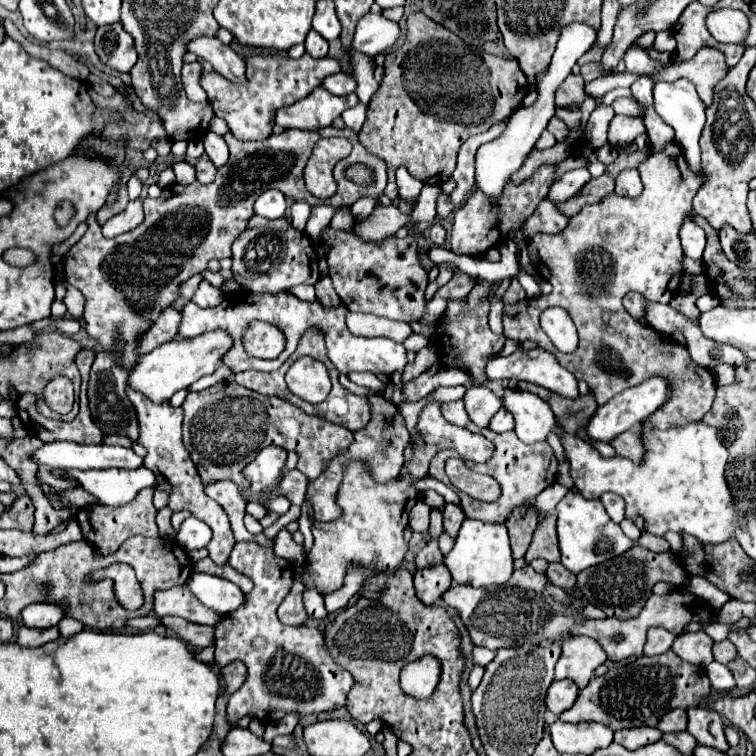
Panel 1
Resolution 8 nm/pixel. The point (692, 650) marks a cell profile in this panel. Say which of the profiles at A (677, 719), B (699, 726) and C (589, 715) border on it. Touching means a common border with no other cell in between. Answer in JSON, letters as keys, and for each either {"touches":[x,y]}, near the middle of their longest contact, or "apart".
{"A":"apart","B":"apart","C":{"touches":[685,660]}}

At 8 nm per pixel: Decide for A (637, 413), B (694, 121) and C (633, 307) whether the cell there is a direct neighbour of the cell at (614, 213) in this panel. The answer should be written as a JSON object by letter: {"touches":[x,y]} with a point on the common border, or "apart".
{"A":{"touches":[640,383]},"B":{"touches":[689,164]},"C":{"touches":[626,309]}}

